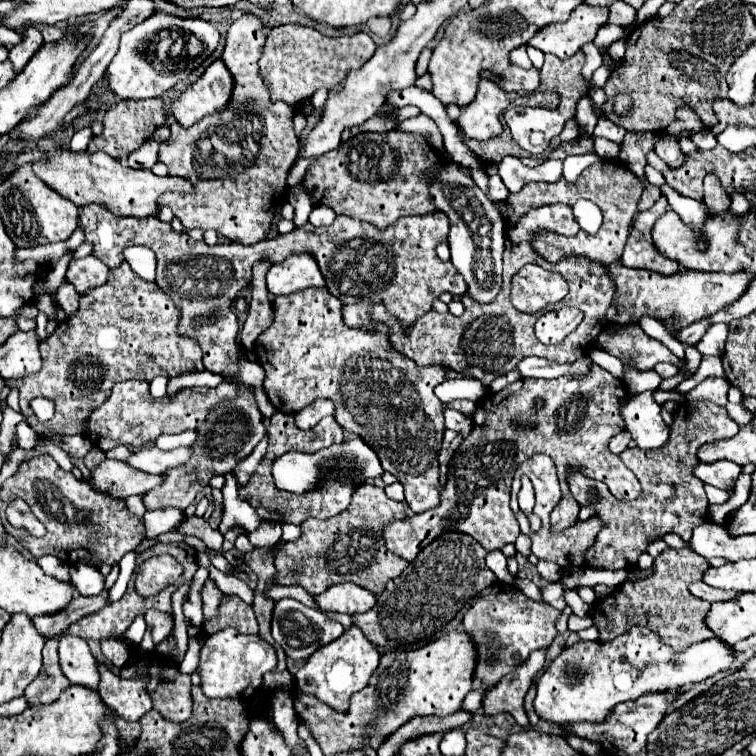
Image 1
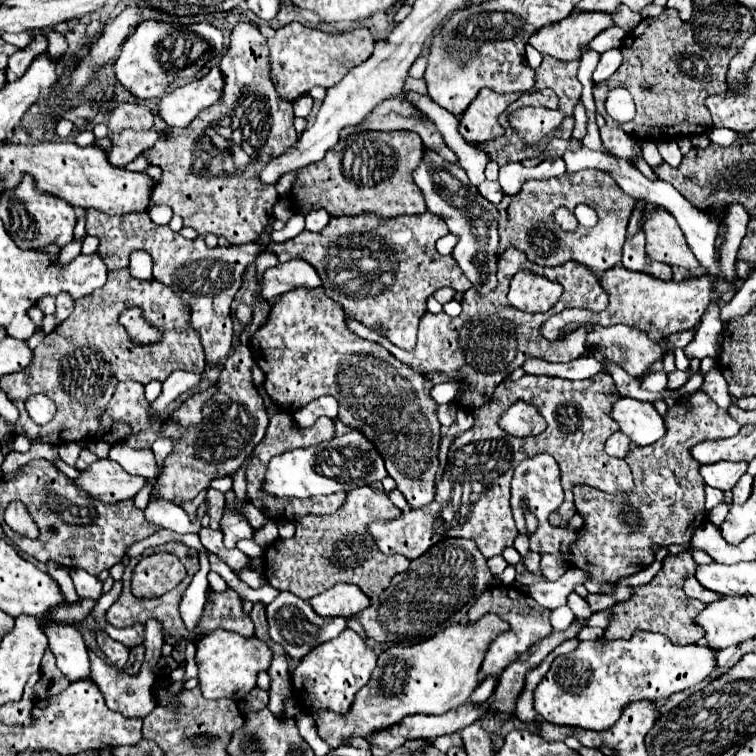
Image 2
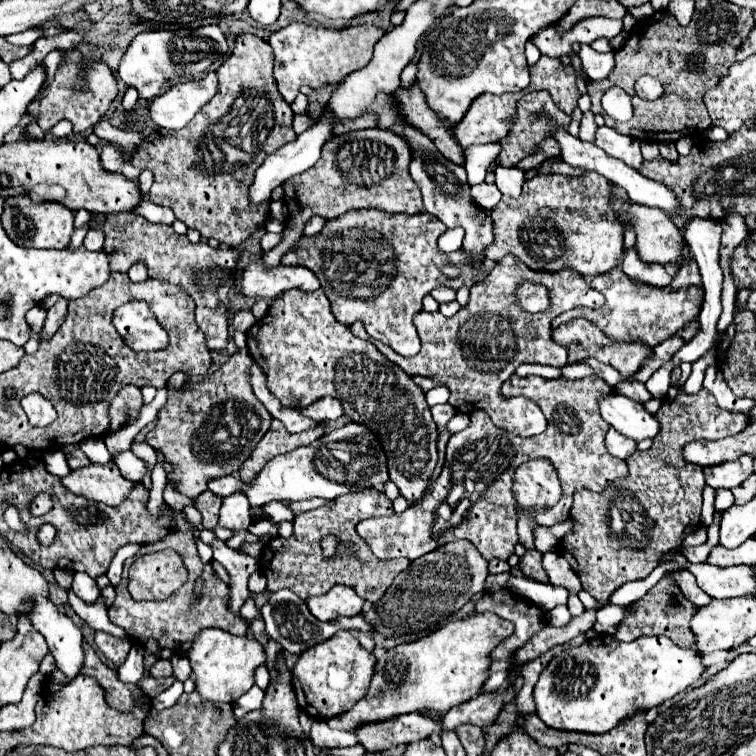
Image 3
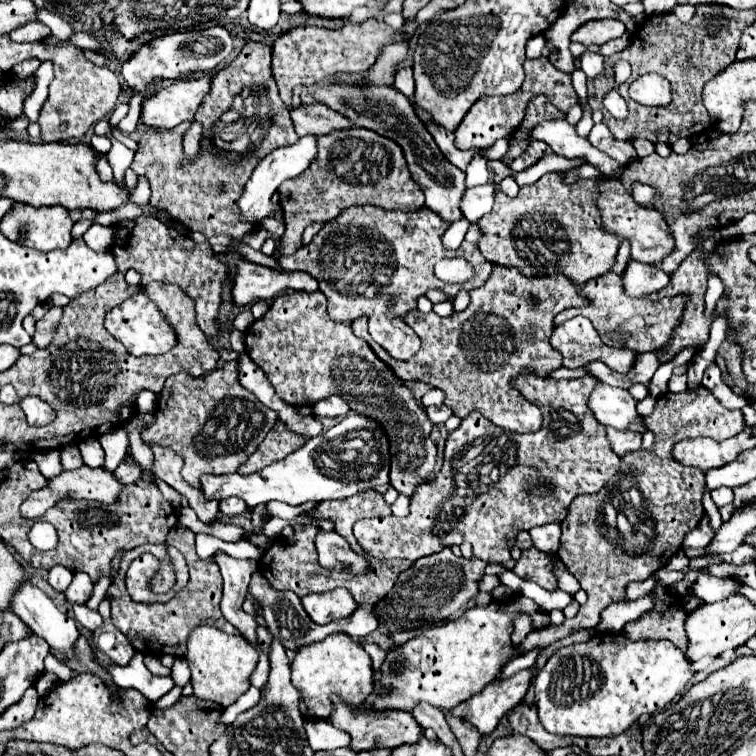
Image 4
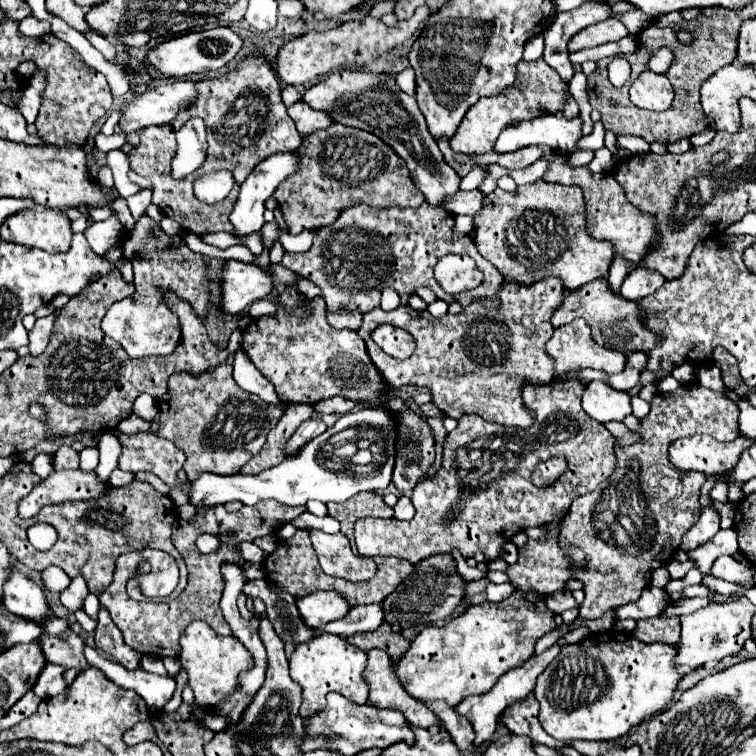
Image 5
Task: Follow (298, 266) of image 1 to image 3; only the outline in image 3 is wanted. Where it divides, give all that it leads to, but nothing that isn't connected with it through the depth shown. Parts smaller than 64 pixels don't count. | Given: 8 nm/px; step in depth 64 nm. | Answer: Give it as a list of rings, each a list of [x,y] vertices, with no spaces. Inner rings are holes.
[[[260,262],[246,266],[242,274],[242,294],[246,296],[262,296],[266,300],[274,300],[286,290],[300,288],[306,292],[318,290],[320,282],[316,274],[304,266],[276,266],[262,268]]]

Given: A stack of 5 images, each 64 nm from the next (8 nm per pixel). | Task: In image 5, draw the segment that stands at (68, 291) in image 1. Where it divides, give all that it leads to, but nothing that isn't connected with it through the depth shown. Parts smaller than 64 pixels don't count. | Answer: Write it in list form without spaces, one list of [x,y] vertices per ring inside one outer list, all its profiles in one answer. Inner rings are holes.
[[[50,314],[46,318],[36,320],[34,330],[30,332],[30,354],[38,354],[38,352],[46,350],[52,328],[54,328],[54,320],[56,320],[56,314]]]

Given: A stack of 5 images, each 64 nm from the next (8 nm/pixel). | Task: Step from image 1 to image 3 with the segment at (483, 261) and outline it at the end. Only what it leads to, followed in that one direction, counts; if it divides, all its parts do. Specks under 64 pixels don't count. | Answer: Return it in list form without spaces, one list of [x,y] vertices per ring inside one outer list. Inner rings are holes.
[[[380,96],[380,100],[376,100],[376,104],[372,108],[368,108],[368,112],[378,114],[382,130],[394,130],[396,134],[406,136],[406,140],[414,148],[412,150],[414,160],[410,164],[410,176],[418,184],[418,188],[422,192],[424,210],[428,214],[440,218],[448,228],[464,228],[466,236],[464,236],[464,242],[462,242],[460,250],[472,258],[472,272],[474,272],[476,282],[484,282],[486,276],[488,276],[488,272],[484,270],[484,262],[480,258],[486,258],[484,250],[494,242],[494,232],[492,232],[494,224],[492,224],[492,218],[490,218],[492,210],[484,210],[484,208],[480,208],[472,200],[472,196],[470,196],[470,184],[466,180],[466,170],[462,166],[458,166],[458,164],[450,164],[434,148],[434,144],[424,134],[420,134],[416,128],[412,128],[410,124],[406,124],[402,120],[402,116],[396,112],[394,102],[392,102],[390,96]]]

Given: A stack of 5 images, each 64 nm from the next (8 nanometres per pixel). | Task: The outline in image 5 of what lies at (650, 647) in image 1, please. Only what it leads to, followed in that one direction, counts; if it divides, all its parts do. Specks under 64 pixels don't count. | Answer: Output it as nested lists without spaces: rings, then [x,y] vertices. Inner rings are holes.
[[[610,630],[610,642],[604,648],[588,654],[584,644],[562,646],[560,654],[538,676],[534,688],[540,702],[538,720],[552,738],[564,742],[616,740],[672,702],[682,680],[674,646],[646,644],[626,632]]]

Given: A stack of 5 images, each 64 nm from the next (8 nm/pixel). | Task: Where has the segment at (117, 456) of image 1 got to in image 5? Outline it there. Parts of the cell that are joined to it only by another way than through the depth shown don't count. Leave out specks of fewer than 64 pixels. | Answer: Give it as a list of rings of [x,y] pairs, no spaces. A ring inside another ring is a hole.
[[[116,468],[114,472],[112,472],[112,476],[110,476],[110,484],[112,486],[126,486],[126,484],[130,484],[134,480],[134,472],[126,472],[126,470],[120,470],[120,468]]]

